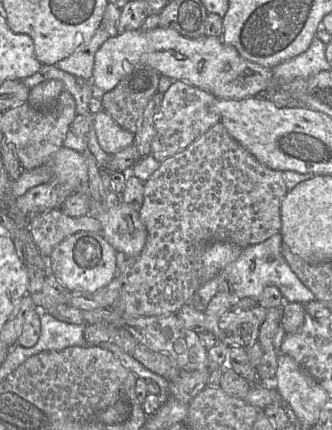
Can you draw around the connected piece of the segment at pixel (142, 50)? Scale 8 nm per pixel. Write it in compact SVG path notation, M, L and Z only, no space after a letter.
M155 27L150 30L129 30L109 37L94 57L92 95L101 98L112 90L135 66L148 65L161 76L182 81L197 87L216 99L244 99L262 93L272 81L272 72L244 59L238 51L225 44L221 37L203 36L195 39L184 37L171 28Z

